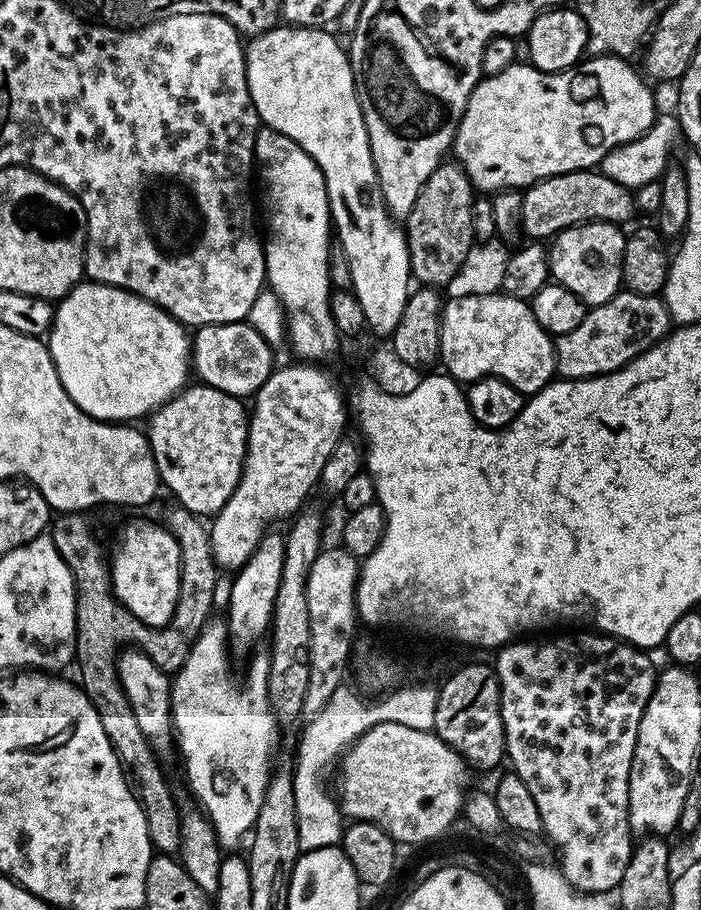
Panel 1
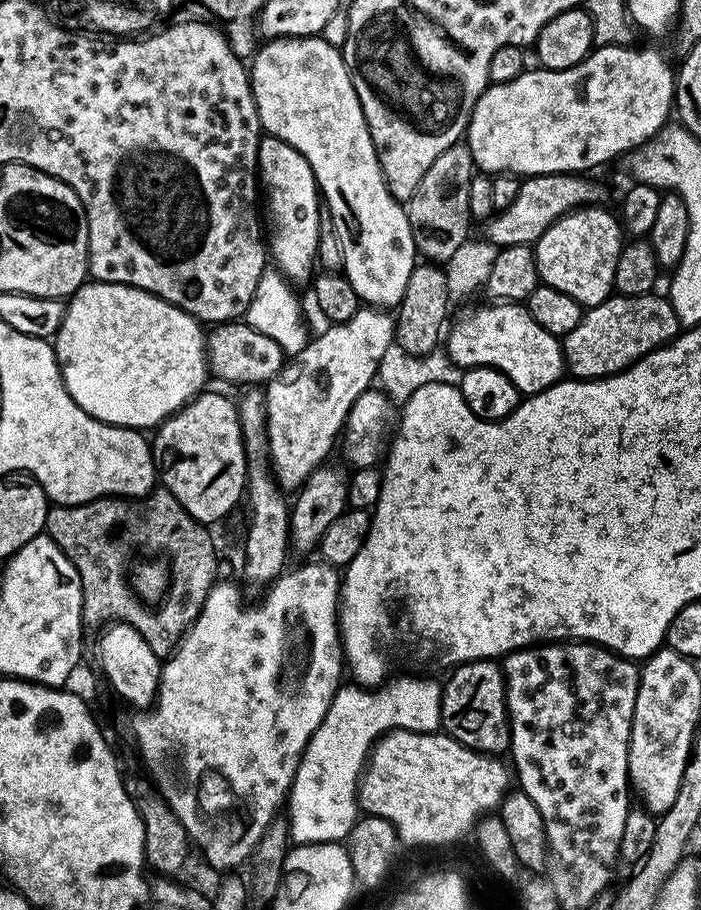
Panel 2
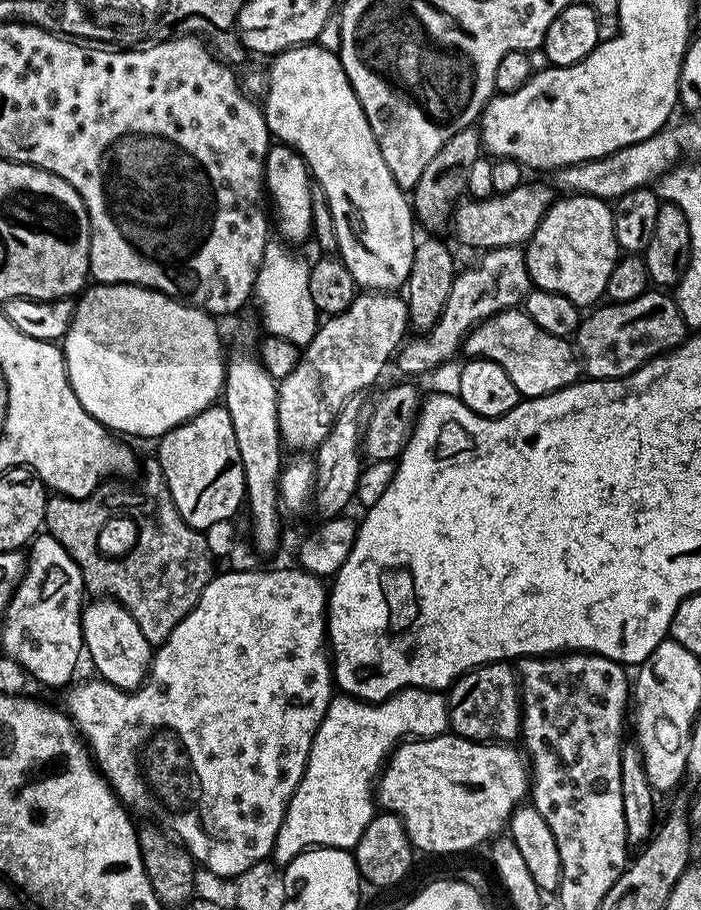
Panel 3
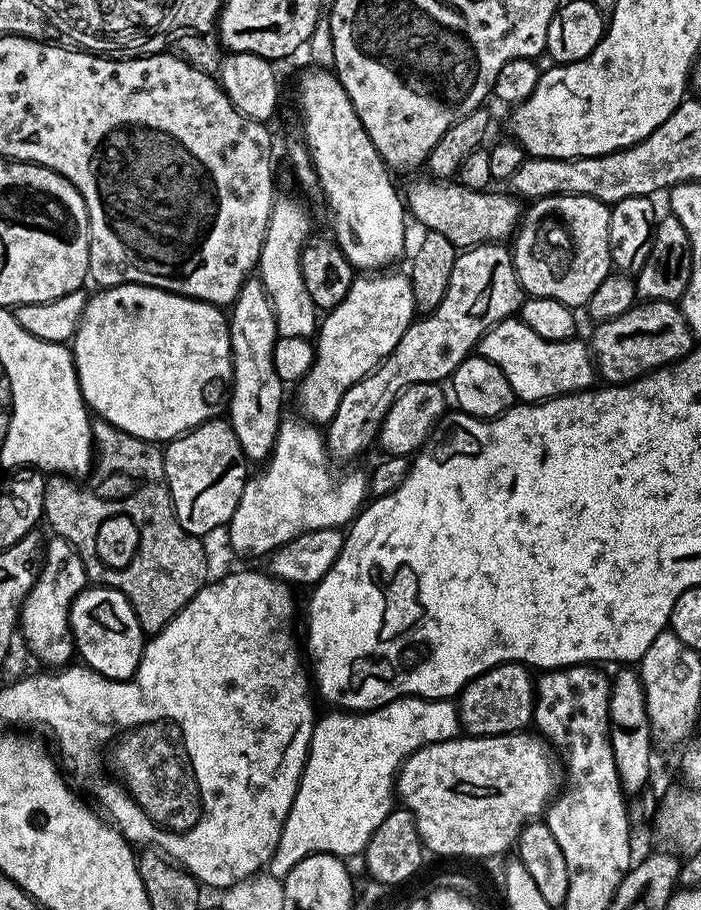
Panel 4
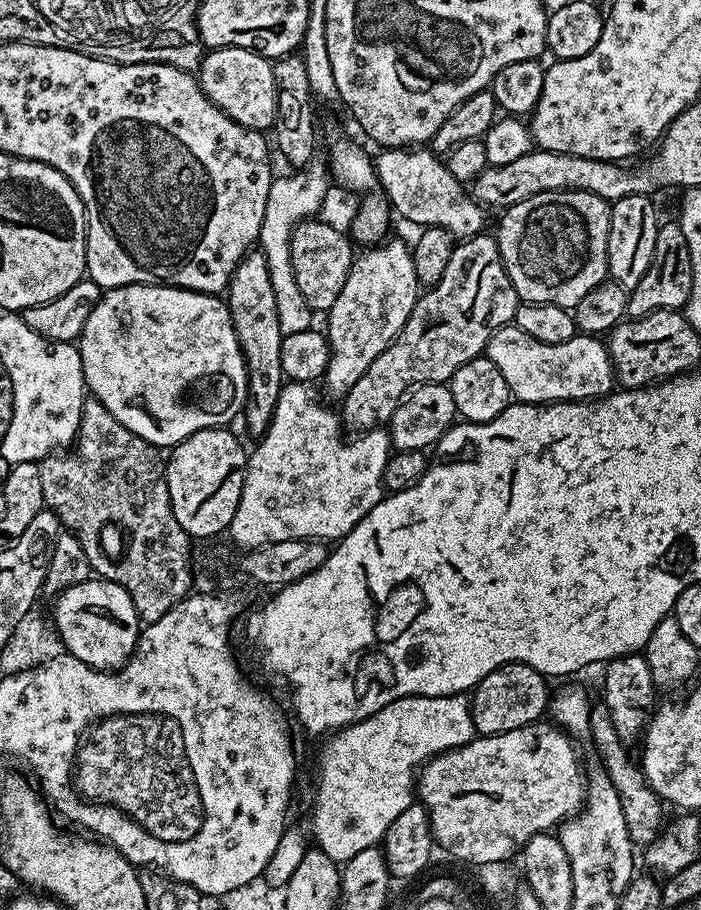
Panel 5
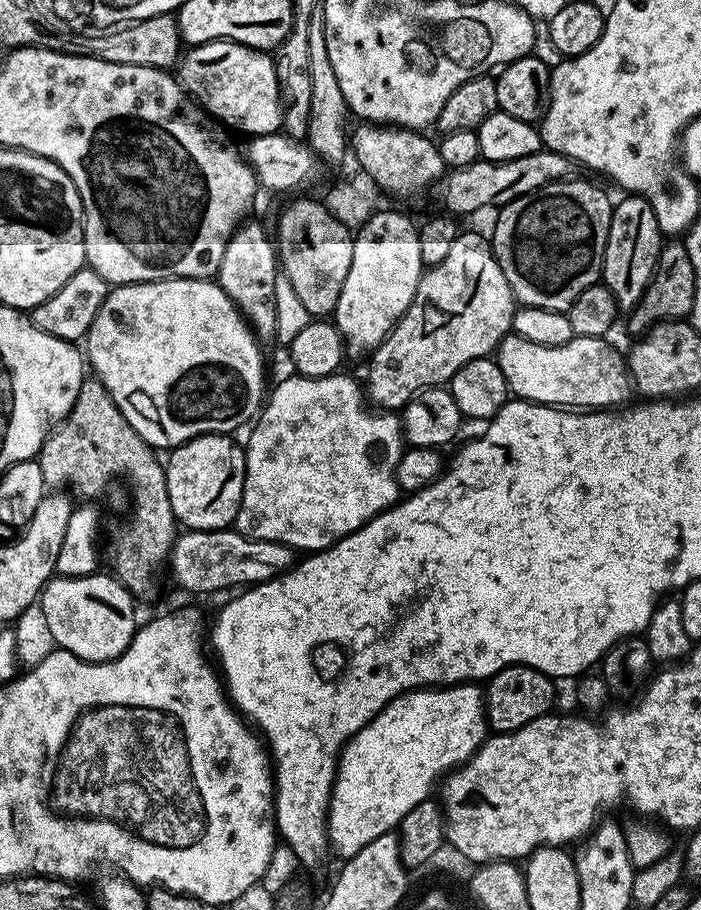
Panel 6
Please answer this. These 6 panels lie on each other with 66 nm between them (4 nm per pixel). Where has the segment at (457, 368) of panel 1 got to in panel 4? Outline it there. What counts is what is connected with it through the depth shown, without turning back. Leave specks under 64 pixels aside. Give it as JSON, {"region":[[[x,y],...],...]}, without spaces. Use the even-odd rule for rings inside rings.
{"region":[[[509,318],[495,324],[480,340],[478,352],[506,374],[512,395],[520,402],[539,402],[551,400],[554,396],[566,396],[570,392],[587,392],[598,380],[596,365],[585,341],[583,344],[580,338],[541,338],[519,318]]]}

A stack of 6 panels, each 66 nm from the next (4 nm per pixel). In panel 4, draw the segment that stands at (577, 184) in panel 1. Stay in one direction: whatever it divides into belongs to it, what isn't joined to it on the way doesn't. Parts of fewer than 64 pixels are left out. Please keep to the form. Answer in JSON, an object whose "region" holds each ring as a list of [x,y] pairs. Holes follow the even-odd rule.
{"region":[[[423,178],[416,180],[406,192],[406,208],[421,224],[421,229],[443,234],[457,250],[477,248],[479,244],[504,242],[519,229],[522,204],[515,195],[485,190],[475,192],[459,182]]]}

